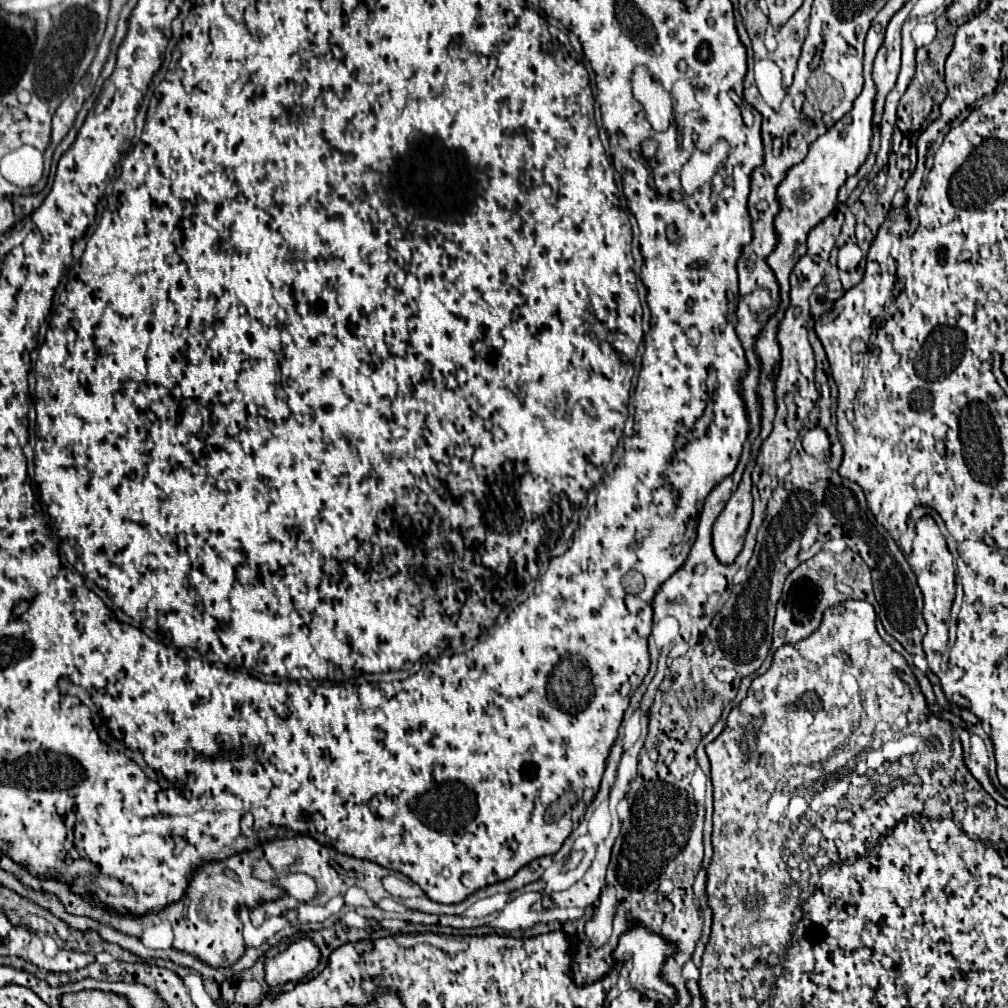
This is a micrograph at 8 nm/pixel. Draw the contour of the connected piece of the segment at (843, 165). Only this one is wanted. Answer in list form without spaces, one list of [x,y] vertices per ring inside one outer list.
[[[875,22],[867,34],[867,40],[865,40],[865,60],[863,60],[865,86],[863,86],[863,92],[853,102],[853,108],[809,146],[805,160],[801,164],[795,164],[787,172],[785,180],[781,182],[781,186],[777,190],[779,204],[781,204],[781,212],[775,220],[779,242],[773,250],[773,254],[767,258],[767,262],[777,276],[777,282],[781,286],[781,294],[787,298],[789,298],[789,274],[791,274],[793,266],[797,264],[797,260],[807,252],[807,246],[805,246],[807,232],[815,224],[819,224],[821,220],[825,220],[829,216],[829,212],[837,204],[839,188],[845,184],[847,176],[855,174],[859,170],[859,166],[869,156],[869,144],[871,144],[871,136],[873,136],[873,128],[871,128],[873,122],[871,120],[873,120],[873,106],[875,106],[875,94],[877,94],[875,82],[871,78],[871,66],[873,66],[873,58],[875,58],[879,46],[883,44],[881,38],[883,38],[883,28],[881,28],[881,24]]]

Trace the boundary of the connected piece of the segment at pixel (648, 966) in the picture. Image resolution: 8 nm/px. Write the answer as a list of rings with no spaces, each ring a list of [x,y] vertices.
[[[635,926],[619,938],[619,946],[613,952],[616,965],[625,954],[632,954],[633,967],[631,984],[641,988],[651,988],[659,994],[665,994],[671,1002],[675,1002],[675,990],[667,982],[661,980],[661,966],[669,954],[675,952],[675,946],[663,940],[657,934],[651,934],[643,926]]]

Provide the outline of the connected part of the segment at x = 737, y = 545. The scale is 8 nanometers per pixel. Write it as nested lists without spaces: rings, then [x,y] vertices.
[[[737,486],[713,524],[713,550],[723,564],[731,564],[743,548],[751,522],[751,486]]]

